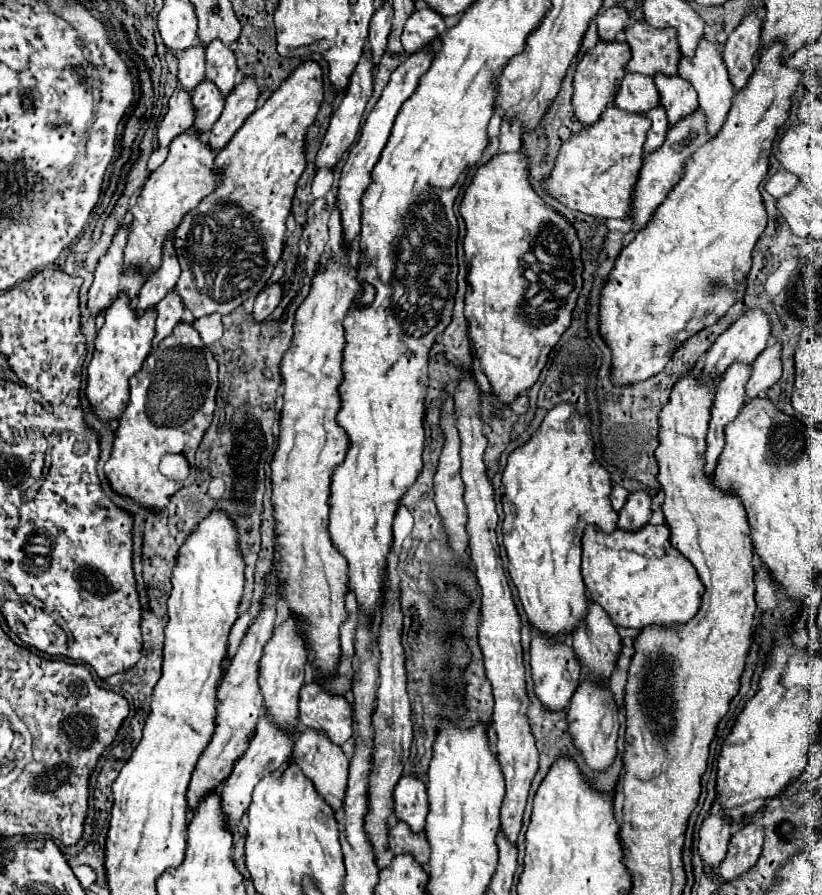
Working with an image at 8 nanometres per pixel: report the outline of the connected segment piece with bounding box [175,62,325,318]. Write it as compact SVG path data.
M301 62L295 68L295 72L273 92L273 96L261 108L257 108L259 94L261 92L257 86L257 78L245 76L241 84L237 84L233 92L227 96L225 110L221 118L213 124L209 136L209 144L213 144L213 150L221 150L229 142L217 154L217 164L225 168L225 180L221 182L221 188L217 188L215 194L209 194L197 208L193 208L193 212L189 212L183 218L181 226L175 230L175 250L181 264L181 278L177 282L177 292L195 318L213 312L229 314L235 308L239 308L245 300L255 298L267 286L267 280L271 278L273 268L283 252L283 242L287 232L285 222L287 216L291 214L291 202L295 196L297 180L301 178L307 166L305 134L309 126L315 122L315 116L323 102L323 94L325 94L323 70L317 62Z

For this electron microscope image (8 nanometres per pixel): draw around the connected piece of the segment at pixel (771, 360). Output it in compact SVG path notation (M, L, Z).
M775 342L757 356L753 362L753 376L747 384L747 398L753 400L757 396L763 396L779 378L781 378L781 350L783 344Z

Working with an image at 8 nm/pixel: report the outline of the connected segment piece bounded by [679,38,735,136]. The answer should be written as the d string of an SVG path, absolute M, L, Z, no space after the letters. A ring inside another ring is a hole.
M701 38L693 58L681 58L679 76L687 78L695 86L695 90L699 94L699 106L705 110L705 116L709 120L709 134L715 136L721 130L721 126L725 122L725 116L731 108L731 100L735 96L735 88L729 80L729 74L727 74L727 68L723 64L723 56L721 56L717 44L709 42L707 38Z

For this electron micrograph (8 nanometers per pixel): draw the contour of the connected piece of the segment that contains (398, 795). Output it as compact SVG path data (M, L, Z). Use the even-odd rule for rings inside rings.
M405 774L395 786L395 818L411 826L413 832L425 828L425 818L429 812L427 786L417 774Z

